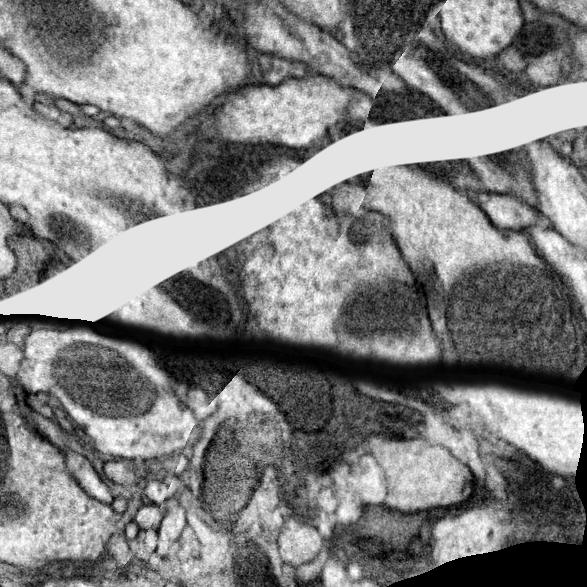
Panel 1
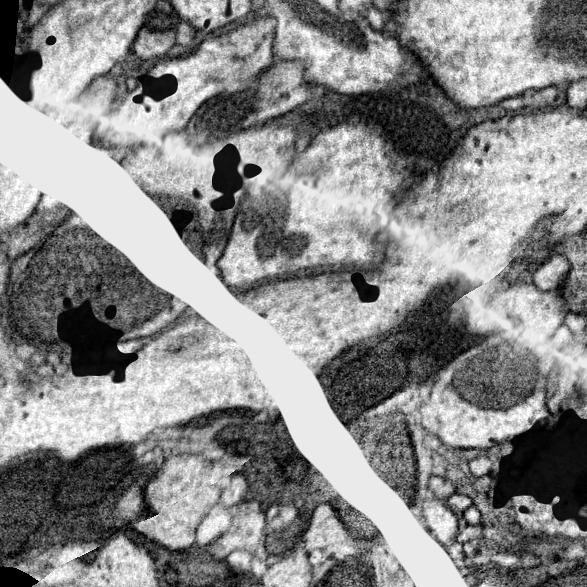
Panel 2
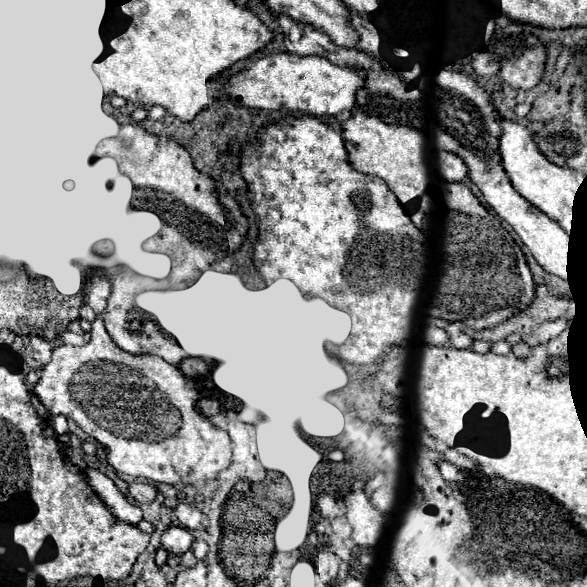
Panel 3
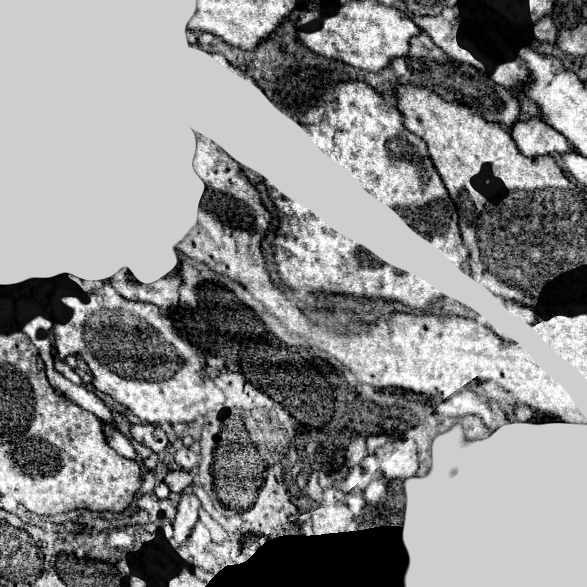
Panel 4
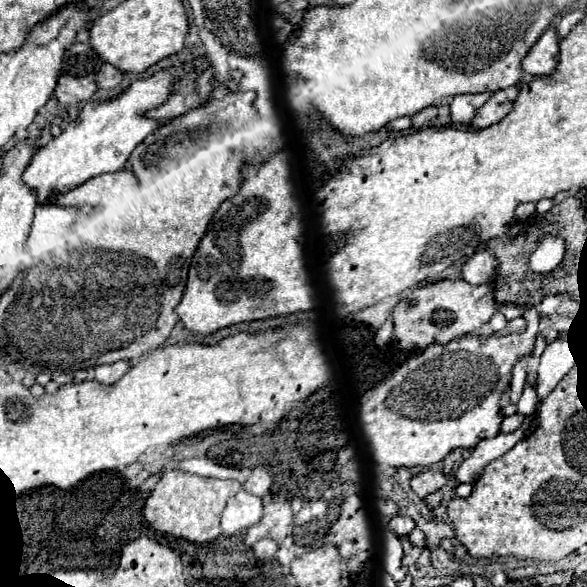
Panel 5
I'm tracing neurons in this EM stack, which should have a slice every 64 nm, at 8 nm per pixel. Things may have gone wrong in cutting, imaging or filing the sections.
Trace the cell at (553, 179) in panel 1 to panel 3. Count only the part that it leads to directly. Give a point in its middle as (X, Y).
(563, 193)

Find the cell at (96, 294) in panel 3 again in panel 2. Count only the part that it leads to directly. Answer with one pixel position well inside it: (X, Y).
(550, 274)

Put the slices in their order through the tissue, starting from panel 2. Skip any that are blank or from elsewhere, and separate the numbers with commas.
2, 5, 4, 1, 3

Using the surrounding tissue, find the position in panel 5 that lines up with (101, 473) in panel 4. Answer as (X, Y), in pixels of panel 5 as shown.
(489, 520)

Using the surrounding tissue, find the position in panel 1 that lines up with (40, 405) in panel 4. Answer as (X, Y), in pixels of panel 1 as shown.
(11, 444)

